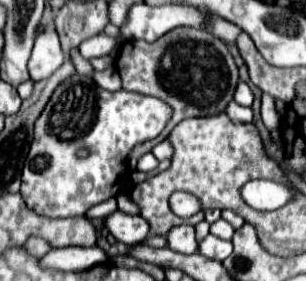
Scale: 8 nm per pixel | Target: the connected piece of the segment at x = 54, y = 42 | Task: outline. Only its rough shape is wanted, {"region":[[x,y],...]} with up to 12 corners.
{"region":[[38,33],[28,61],[34,81],[46,79],[64,63],[58,33]]}

